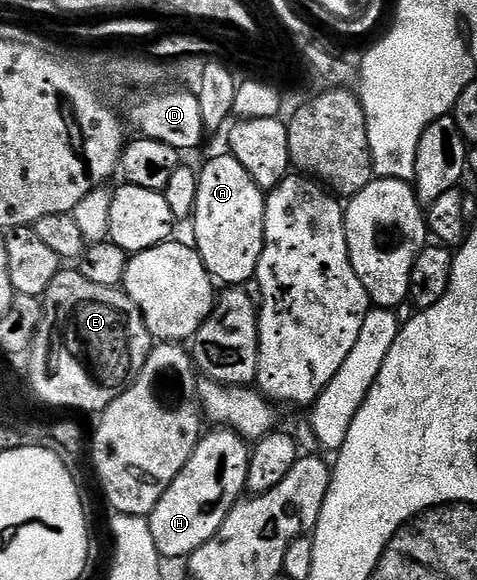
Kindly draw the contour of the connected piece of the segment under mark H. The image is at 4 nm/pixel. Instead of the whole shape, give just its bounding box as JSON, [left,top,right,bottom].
[147,429,249,560]

